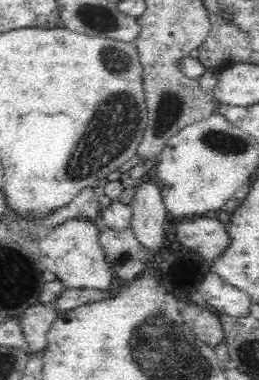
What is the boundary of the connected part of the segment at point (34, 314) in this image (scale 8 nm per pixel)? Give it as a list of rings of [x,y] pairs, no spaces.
[[[39,303],[31,306],[21,317],[18,324],[23,330],[28,354],[38,353],[47,345],[47,332],[54,324],[59,311],[50,304]]]

